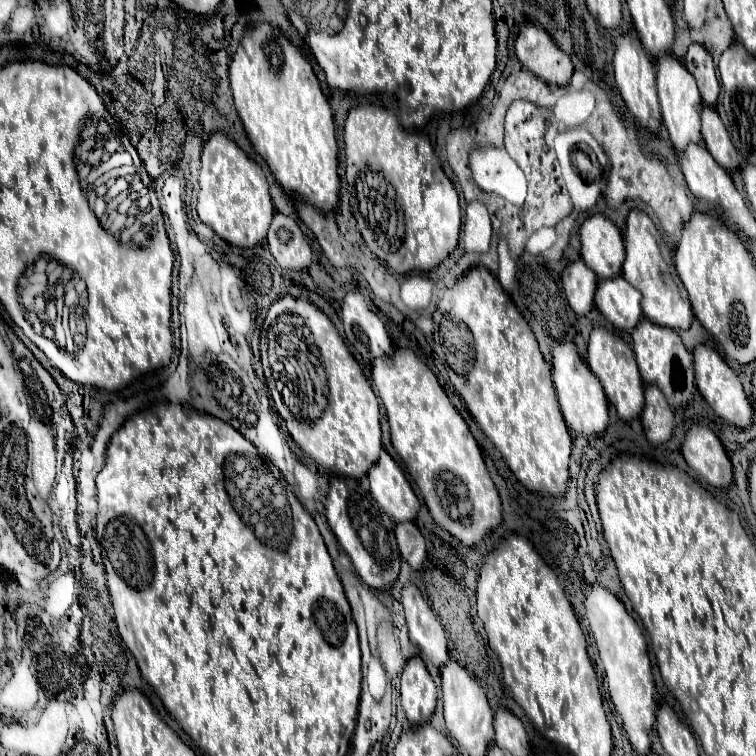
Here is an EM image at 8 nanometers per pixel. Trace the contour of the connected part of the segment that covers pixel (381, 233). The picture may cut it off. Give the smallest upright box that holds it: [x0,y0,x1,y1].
[344,105,462,273]

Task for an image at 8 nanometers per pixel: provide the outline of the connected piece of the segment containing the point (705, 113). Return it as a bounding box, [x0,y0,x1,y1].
[702,107,740,171]

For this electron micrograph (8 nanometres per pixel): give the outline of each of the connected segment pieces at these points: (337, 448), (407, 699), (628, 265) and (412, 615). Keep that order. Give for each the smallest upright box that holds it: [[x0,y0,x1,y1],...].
[[266,295,382,479],[400,655,436,723],[622,209,692,329],[402,583,448,667]]

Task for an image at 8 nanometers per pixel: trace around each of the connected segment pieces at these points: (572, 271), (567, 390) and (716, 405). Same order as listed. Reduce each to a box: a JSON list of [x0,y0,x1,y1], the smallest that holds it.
[[562,259,598,315],[552,341,608,435],[692,345,752,429]]

